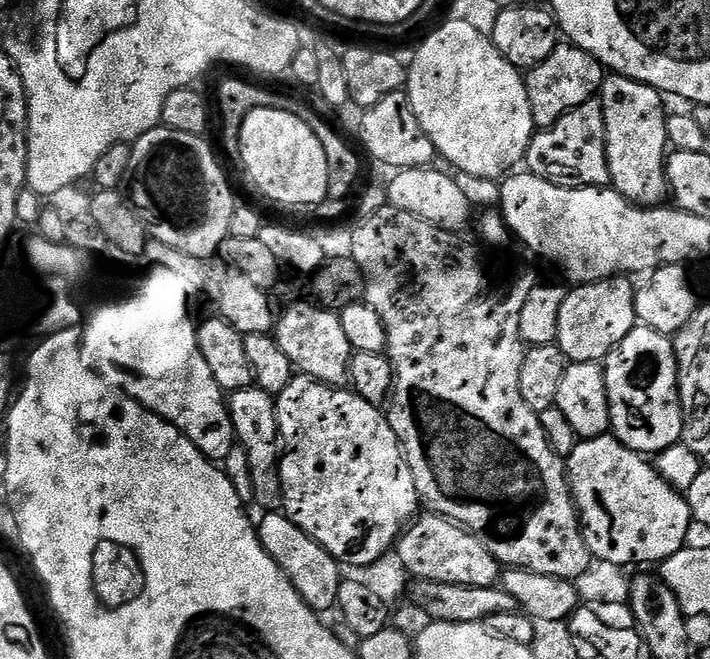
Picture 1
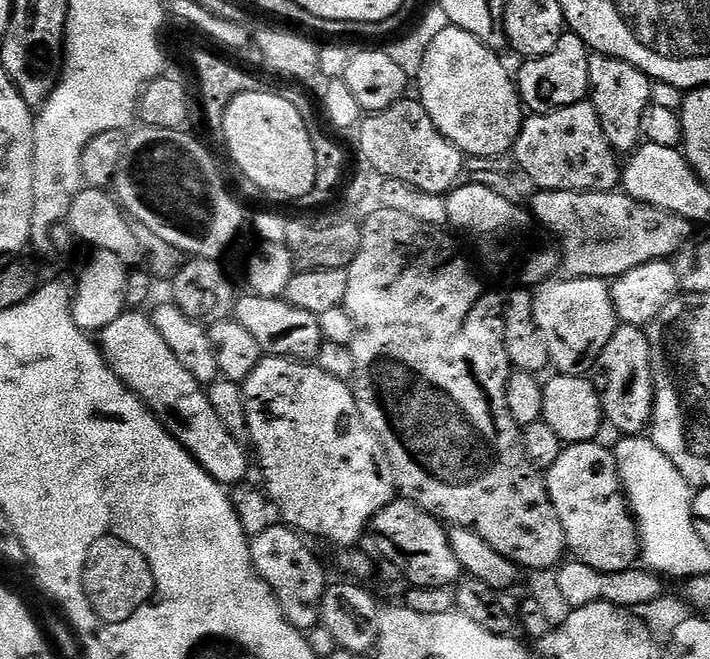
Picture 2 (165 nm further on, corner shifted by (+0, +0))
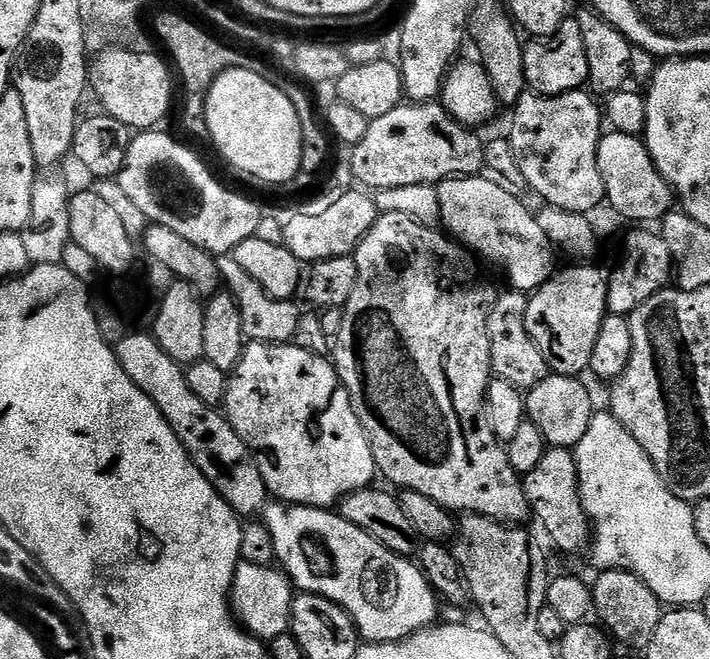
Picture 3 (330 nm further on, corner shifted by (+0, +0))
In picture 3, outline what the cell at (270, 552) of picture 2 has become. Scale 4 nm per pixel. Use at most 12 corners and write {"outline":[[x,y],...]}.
{"outline":[[272,564],[236,565],[240,627],[271,642],[290,631],[293,582]]}

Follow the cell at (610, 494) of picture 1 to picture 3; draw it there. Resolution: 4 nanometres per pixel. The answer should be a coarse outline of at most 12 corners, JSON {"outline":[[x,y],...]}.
{"outline":[[549,447],[523,477],[533,517],[560,552],[589,547],[569,449]]}

